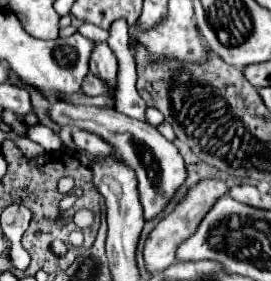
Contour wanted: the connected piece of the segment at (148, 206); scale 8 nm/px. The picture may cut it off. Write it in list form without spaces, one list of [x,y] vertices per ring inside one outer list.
[[[55,101],[51,105],[51,119],[60,126],[59,135],[65,147],[76,151],[71,133],[77,129],[93,131],[97,135],[103,135],[105,141],[111,141],[125,159],[129,159],[129,165],[137,173],[139,181],[139,195],[141,205],[145,209],[145,219],[155,217],[163,211],[163,207],[169,203],[169,199],[175,195],[175,189],[185,181],[187,171],[185,163],[177,151],[177,147],[167,141],[153,125],[145,121],[131,119],[115,109],[101,109],[101,107],[89,107],[89,105],[73,105],[65,101]]]

